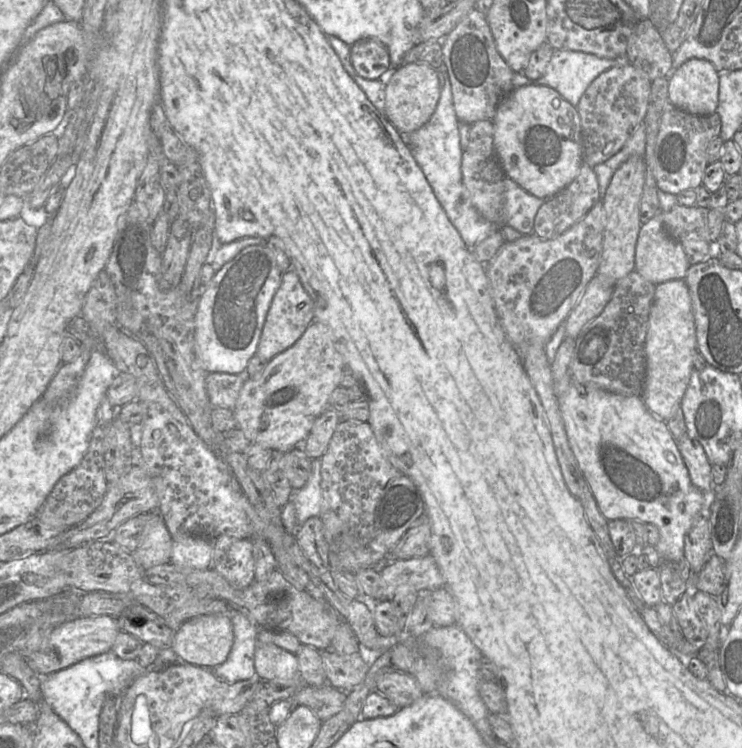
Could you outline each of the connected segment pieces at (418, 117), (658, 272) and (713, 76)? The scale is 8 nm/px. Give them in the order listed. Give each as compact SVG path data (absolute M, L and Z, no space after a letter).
M410 63L388 75L384 114L402 135L410 134L425 125L436 109L441 91L438 73L426 64Z
M661 209L641 225L635 249L635 271L658 285L684 279L690 263L682 245L671 238L663 226Z
M692 58L669 76L668 101L697 116L716 113L719 72L707 60Z

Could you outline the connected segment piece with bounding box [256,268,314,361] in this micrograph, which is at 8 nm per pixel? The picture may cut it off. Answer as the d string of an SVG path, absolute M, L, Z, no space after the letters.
M288 269L282 273L280 286L271 302L256 354L266 361L293 346L314 320L313 302L297 273Z

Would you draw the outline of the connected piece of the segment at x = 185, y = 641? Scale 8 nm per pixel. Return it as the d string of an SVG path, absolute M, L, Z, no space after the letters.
M228 614L201 615L183 623L174 633L169 647L183 660L197 665L217 667L224 663L234 643L234 629Z

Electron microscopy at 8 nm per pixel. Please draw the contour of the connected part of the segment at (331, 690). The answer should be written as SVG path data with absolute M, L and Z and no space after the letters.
M330 684L322 687L304 686L288 699L298 705L308 706L324 722L341 711L347 693Z

